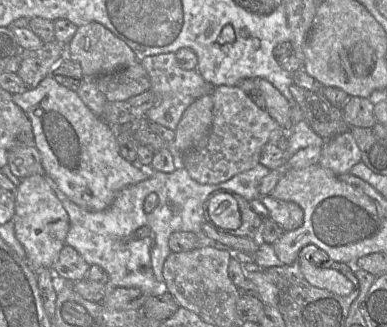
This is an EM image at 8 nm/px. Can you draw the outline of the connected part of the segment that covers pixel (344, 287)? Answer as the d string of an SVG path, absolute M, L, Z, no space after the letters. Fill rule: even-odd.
M303 248L300 251L298 263L300 270L304 278L308 281L308 283L310 283L314 287L325 289L340 296L347 296L352 292L353 284L347 277L345 277L343 274L332 268L323 269L323 268L314 267L308 262L308 260L305 257L305 254L302 253L302 250Z

